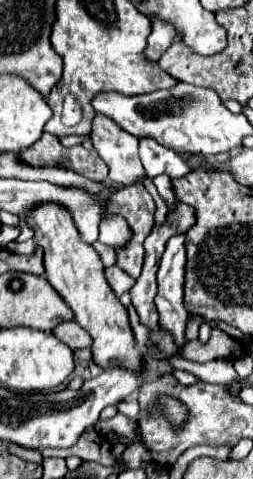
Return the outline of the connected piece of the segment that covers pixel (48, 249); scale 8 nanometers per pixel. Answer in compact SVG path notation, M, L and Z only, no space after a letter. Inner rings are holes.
M43 202L25 216L25 222L35 232L37 246L41 246L45 252L45 278L69 304L75 314L75 322L93 338L93 360L101 368L107 368L115 358L119 358L119 362L127 362L127 366L139 366L139 350L129 326L127 310L107 286L103 272L105 266L99 254L91 244L81 240L81 234L67 208L55 202Z

